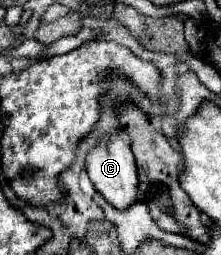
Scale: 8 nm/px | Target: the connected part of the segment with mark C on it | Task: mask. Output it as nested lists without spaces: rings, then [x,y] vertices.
[[[110,137],[110,141],[100,141],[96,149],[92,149],[86,157],[86,171],[96,191],[118,211],[130,209],[138,201],[138,167],[132,155],[130,145],[126,145],[120,137]]]

